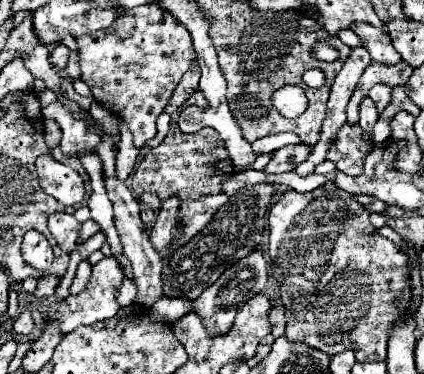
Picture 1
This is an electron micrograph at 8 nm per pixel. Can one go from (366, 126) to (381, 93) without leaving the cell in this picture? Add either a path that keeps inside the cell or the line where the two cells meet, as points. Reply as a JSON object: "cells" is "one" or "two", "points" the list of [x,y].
{"cells":"two","points":[[368,96],[373,100],[373,103],[377,106],[377,111],[380,114]]}

